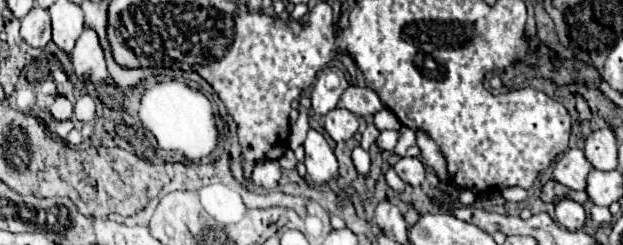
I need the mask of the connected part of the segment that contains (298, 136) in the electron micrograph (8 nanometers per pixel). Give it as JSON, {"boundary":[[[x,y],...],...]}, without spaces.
{"boundary":[[[305,108],[299,114],[299,120],[291,126],[291,136],[289,136],[289,146],[295,150],[295,146],[301,146],[305,140],[305,134],[309,130],[309,116],[305,112]]]}

